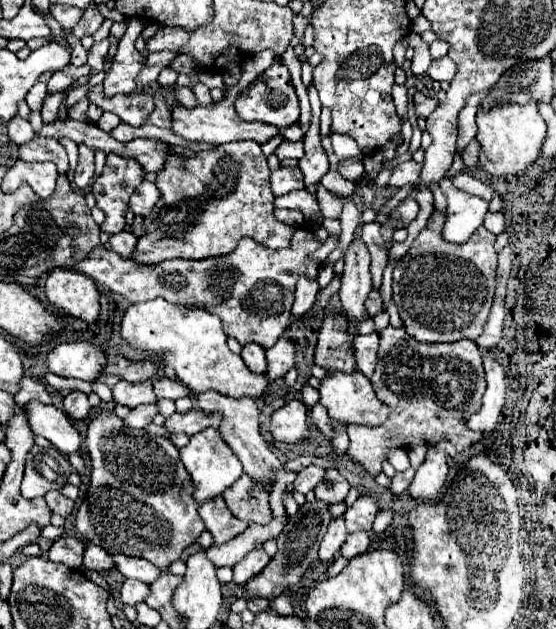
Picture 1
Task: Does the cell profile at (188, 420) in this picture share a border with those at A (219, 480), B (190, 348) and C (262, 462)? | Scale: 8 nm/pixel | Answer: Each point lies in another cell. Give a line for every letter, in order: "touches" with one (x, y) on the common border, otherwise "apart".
A: touches (205, 428)
B: apart
C: touches (211, 412)

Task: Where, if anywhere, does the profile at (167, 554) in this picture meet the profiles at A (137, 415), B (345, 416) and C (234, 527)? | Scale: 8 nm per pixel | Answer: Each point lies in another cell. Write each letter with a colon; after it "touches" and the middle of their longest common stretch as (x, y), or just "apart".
A: touches (132, 427)
B: apart
C: touches (200, 517)

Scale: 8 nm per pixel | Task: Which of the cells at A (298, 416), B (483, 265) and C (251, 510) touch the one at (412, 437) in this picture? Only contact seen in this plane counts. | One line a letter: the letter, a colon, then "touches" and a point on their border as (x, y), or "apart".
A: apart
B: touches (426, 342)
C: apart

